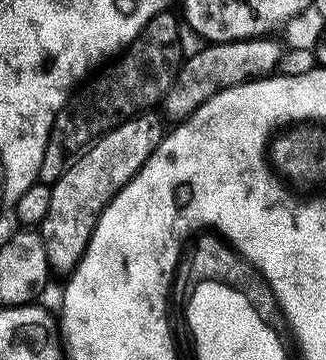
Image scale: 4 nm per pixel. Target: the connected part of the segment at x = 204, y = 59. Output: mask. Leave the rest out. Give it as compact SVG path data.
M274 38L233 40L223 44L207 43L196 54L183 59L178 75L174 77L164 97L165 115L189 118L198 111L201 104L208 102L208 98L229 88L245 85L247 80L260 80L271 75L281 63L283 51L283 45L278 45Z

